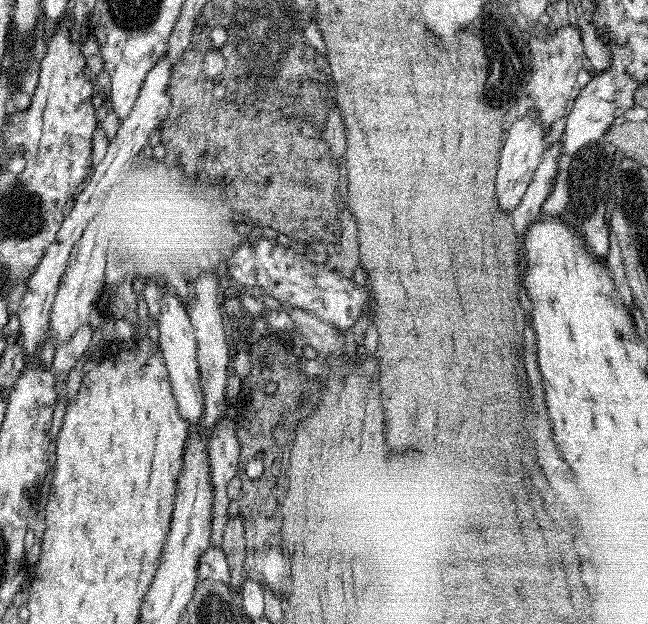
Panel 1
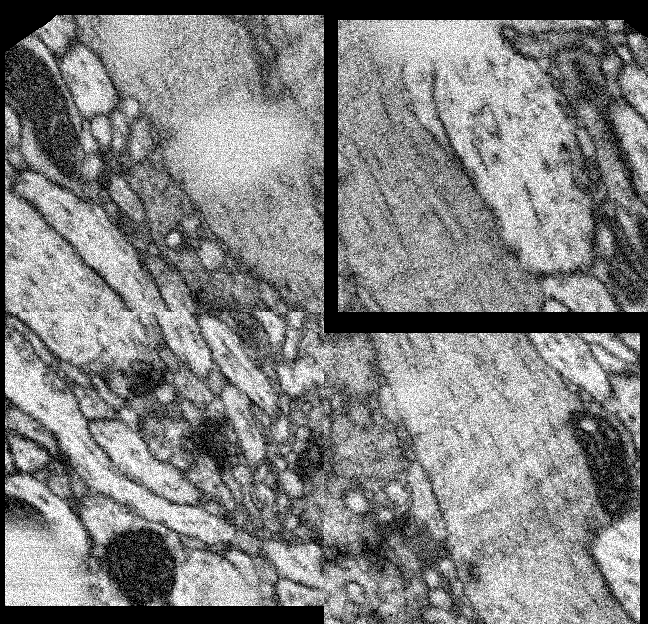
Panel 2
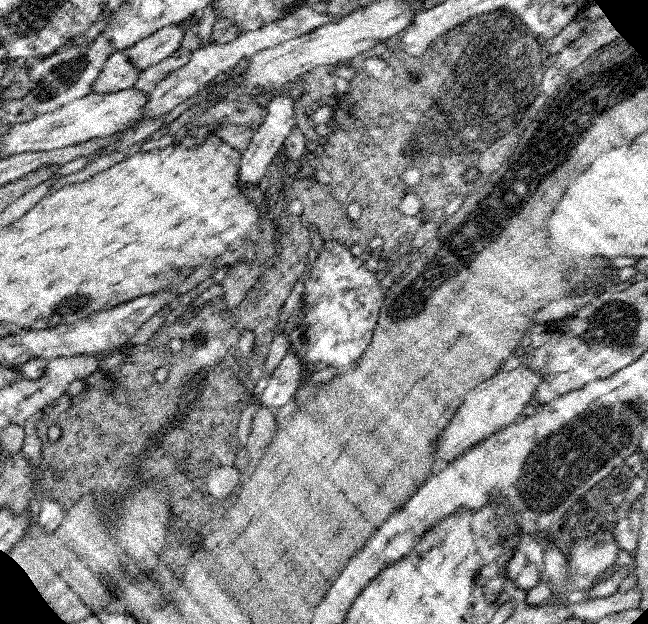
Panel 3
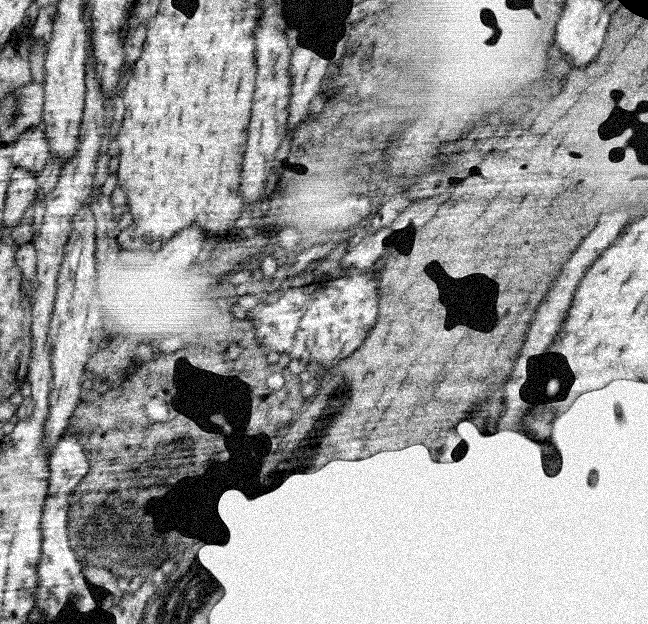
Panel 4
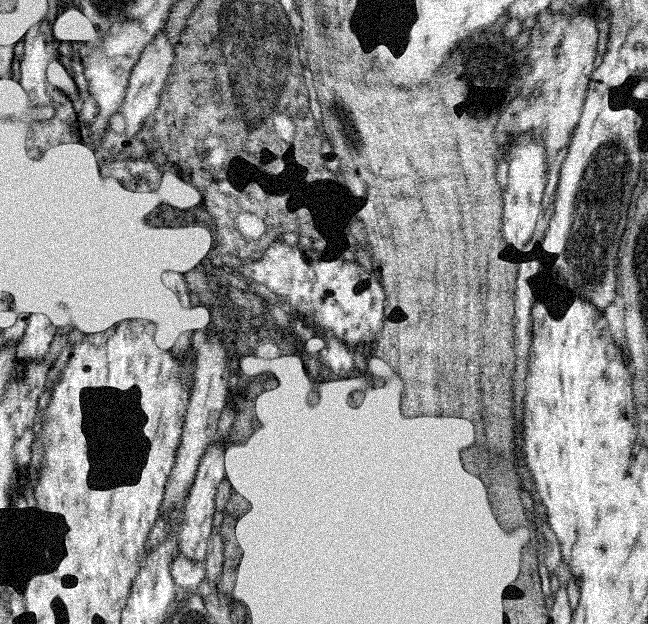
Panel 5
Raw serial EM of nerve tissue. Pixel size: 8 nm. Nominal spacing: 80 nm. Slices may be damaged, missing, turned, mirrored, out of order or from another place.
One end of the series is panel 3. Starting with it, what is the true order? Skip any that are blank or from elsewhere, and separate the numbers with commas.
3, 4, 5, 1, 2

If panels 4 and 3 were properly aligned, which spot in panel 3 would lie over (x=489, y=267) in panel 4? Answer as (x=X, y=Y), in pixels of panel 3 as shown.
(x=334, y=486)

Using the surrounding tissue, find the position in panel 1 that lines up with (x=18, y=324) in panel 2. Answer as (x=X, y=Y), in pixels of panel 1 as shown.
(x=50, y=476)

